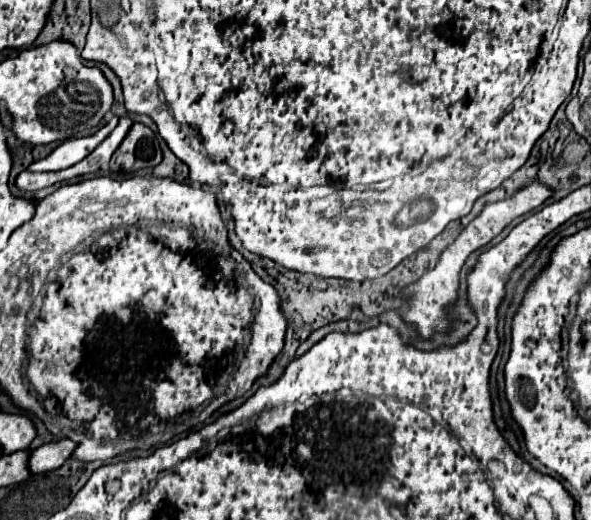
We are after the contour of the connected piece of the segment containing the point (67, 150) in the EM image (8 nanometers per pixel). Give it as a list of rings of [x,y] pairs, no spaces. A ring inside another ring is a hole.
[[[112,117],[96,135],[64,141],[48,157],[44,157],[40,161],[34,161],[28,167],[28,171],[60,171],[60,169],[68,169],[68,167],[76,165],[86,155],[90,155],[114,131],[116,125],[118,125],[118,117]]]

